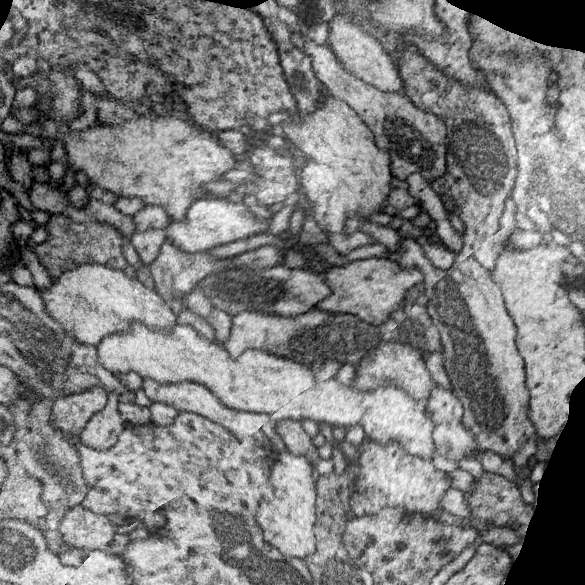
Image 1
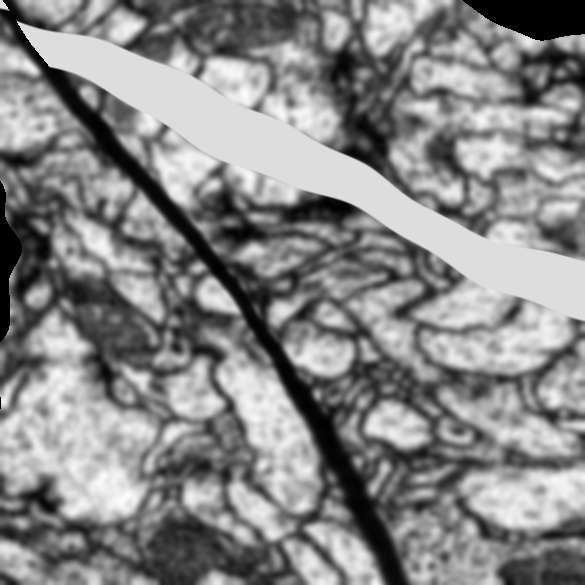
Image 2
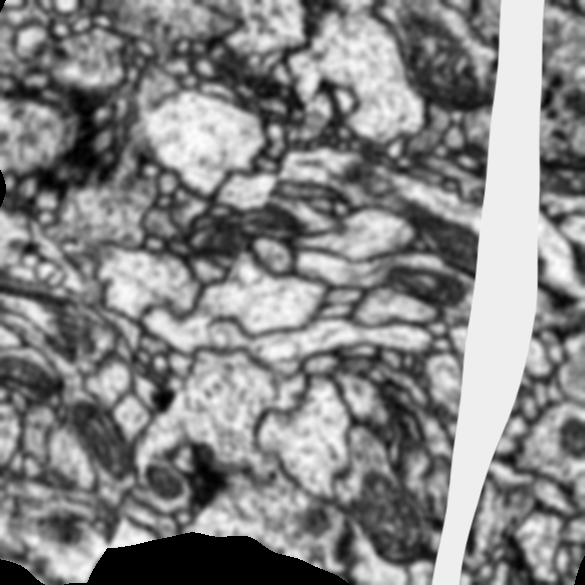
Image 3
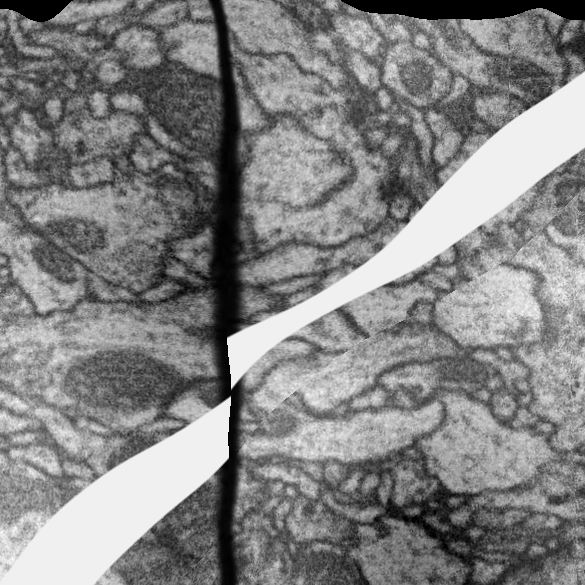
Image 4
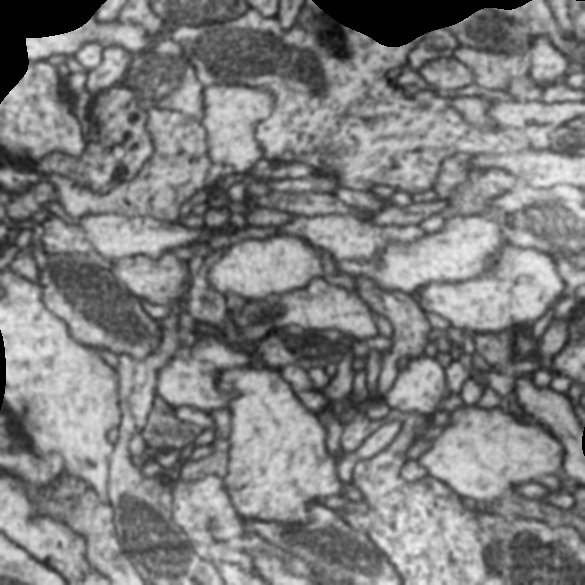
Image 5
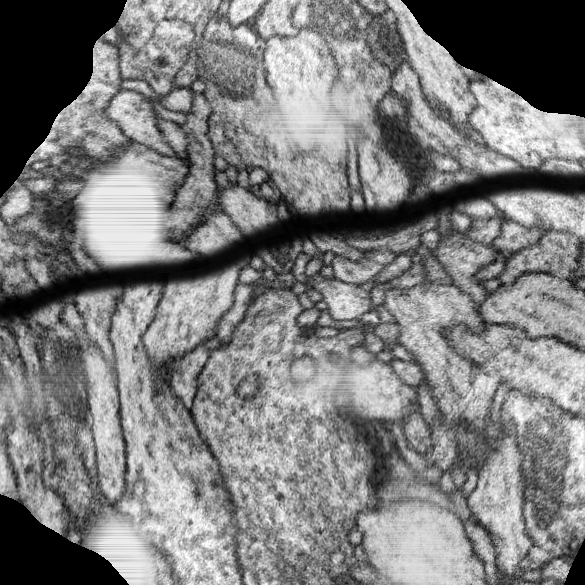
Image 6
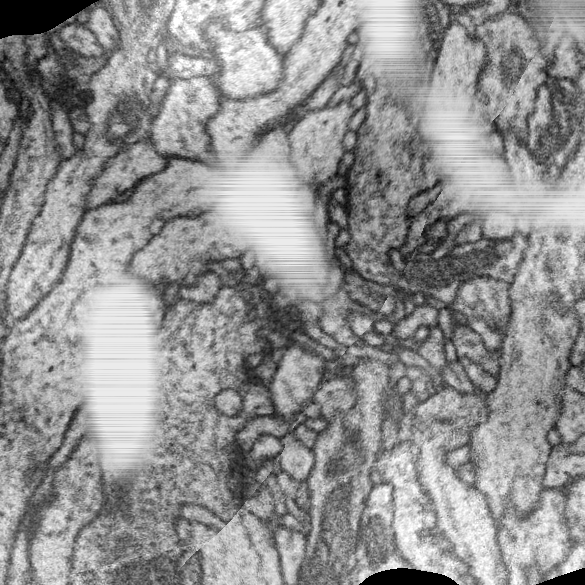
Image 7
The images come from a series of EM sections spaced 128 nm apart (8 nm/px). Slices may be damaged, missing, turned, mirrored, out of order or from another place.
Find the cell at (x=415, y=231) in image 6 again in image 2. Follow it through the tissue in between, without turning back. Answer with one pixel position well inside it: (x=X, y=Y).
(x=340, y=279)

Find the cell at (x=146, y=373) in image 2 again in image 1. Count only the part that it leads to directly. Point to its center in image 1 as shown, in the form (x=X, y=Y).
(x=375, y=287)

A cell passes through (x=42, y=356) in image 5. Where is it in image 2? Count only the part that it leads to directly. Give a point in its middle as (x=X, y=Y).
(x=63, y=430)

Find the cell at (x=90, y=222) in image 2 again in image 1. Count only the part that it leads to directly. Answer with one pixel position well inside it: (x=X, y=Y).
(x=385, y=414)

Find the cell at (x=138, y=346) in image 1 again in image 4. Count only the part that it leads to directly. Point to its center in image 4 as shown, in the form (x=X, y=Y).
(x=382, y=311)

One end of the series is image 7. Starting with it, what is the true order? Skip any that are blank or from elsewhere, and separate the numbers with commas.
7, 6, 2, 5, 1, 3, 4

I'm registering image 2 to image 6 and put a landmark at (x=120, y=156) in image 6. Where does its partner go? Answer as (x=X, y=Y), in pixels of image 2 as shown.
(x=87, y=282)

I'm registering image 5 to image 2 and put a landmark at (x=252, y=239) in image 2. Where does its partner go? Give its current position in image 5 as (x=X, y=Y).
(x=261, y=185)

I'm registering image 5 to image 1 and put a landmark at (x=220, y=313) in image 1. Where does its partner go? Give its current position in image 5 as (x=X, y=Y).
(x=354, y=315)

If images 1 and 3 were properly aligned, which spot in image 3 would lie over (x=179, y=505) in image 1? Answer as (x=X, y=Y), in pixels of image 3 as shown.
(x=209, y=469)

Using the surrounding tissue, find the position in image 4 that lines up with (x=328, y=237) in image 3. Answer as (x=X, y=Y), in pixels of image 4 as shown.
(x=350, y=368)

